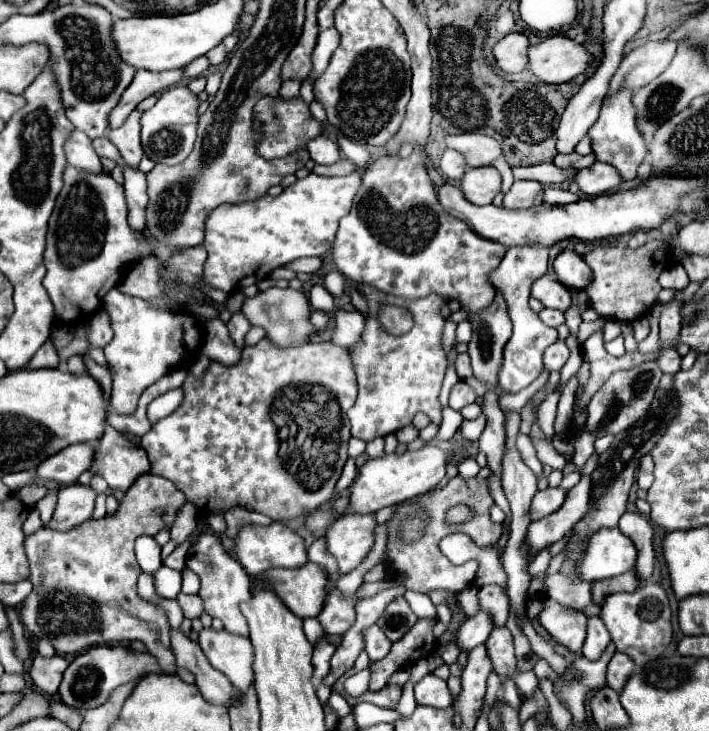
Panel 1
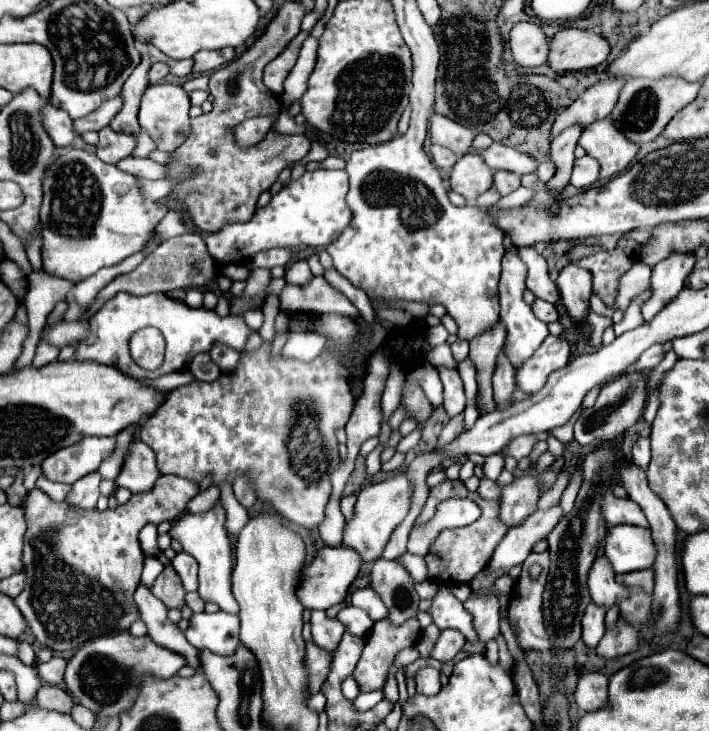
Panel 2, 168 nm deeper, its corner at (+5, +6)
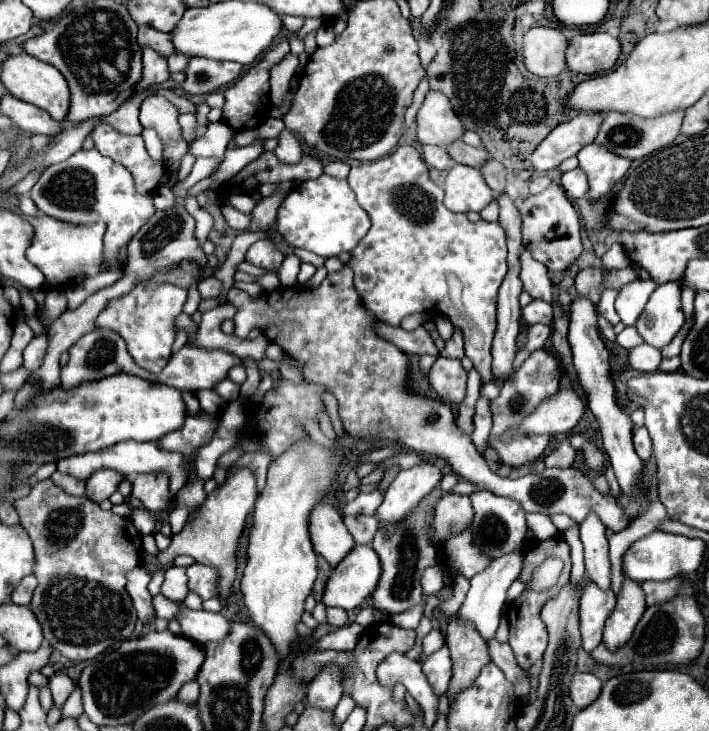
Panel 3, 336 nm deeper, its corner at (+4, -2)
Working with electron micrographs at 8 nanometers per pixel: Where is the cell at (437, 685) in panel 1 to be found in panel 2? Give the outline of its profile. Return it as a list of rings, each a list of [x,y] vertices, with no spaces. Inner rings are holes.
[[[423,667],[415,673],[415,683],[417,683],[417,693],[421,695],[437,695],[441,689],[439,683],[439,669],[435,667]]]

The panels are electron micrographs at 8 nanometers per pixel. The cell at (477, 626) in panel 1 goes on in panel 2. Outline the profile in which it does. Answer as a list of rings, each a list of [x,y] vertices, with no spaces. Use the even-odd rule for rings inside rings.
[[[443,629],[439,639],[435,641],[435,647],[429,653],[429,659],[435,659],[439,663],[449,663],[457,657],[457,653],[463,649],[465,637],[455,629]]]

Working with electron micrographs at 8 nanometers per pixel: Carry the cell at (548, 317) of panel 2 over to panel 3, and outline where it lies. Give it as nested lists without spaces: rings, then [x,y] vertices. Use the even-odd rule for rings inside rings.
[[[536,299],[522,309],[522,317],[528,325],[536,325],[536,323],[552,325],[552,305],[546,303],[546,301]]]

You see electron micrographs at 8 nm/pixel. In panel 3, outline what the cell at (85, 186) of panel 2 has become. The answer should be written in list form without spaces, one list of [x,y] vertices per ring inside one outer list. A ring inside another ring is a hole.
[[[80,149],[70,159],[46,167],[38,183],[30,191],[36,207],[50,215],[52,219],[60,219],[64,223],[76,225],[92,225],[98,221],[106,223],[104,235],[104,267],[102,271],[120,271],[120,251],[128,245],[128,241],[140,231],[144,223],[156,213],[152,195],[140,195],[132,183],[132,175],[114,163],[112,159],[100,155],[96,149],[84,151]]]

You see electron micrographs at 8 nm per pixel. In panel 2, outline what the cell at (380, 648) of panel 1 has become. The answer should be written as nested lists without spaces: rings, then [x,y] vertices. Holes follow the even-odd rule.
[[[347,605],[345,609],[341,609],[337,613],[337,619],[345,625],[345,629],[351,633],[351,635],[357,635],[357,637],[367,637],[371,627],[373,627],[373,621],[369,619],[369,615],[363,611],[363,609],[357,609],[353,605]]]

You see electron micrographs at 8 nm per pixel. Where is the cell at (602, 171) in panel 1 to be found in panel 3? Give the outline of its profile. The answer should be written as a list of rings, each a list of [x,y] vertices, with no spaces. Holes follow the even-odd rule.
[[[572,169],[572,171],[564,173],[560,183],[562,183],[562,187],[566,189],[566,193],[572,199],[580,199],[580,197],[584,197],[588,193],[588,177],[580,169]]]

